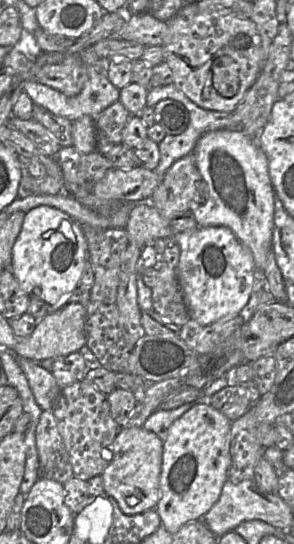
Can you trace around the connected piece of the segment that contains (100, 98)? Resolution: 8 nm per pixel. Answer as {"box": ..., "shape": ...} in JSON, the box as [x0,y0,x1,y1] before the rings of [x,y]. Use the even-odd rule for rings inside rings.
{"box":[22,65,120,122],"shape":[[[104,65],[88,66],[88,75],[88,80],[81,92],[73,97],[68,97],[56,89],[34,81],[23,82],[22,90],[30,96],[34,104],[46,108],[57,116],[65,117],[71,122],[85,115],[95,120],[107,107],[119,101],[120,90],[107,78]]]}

